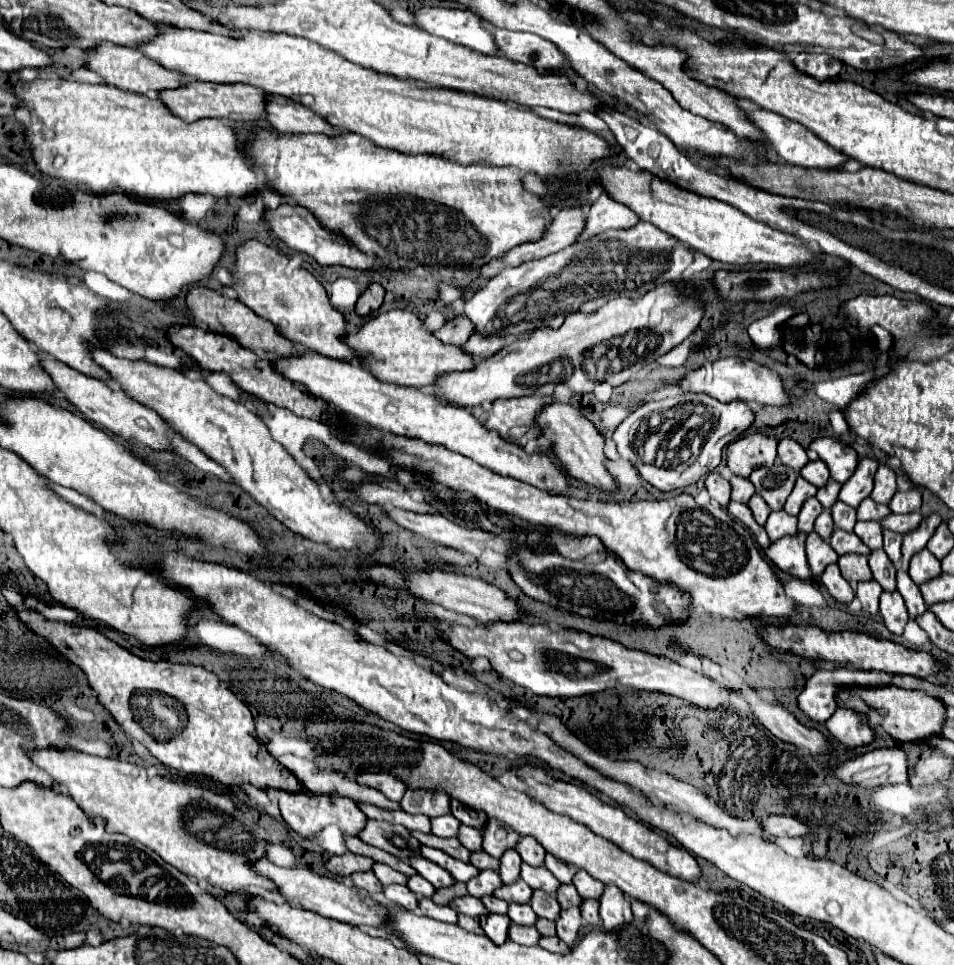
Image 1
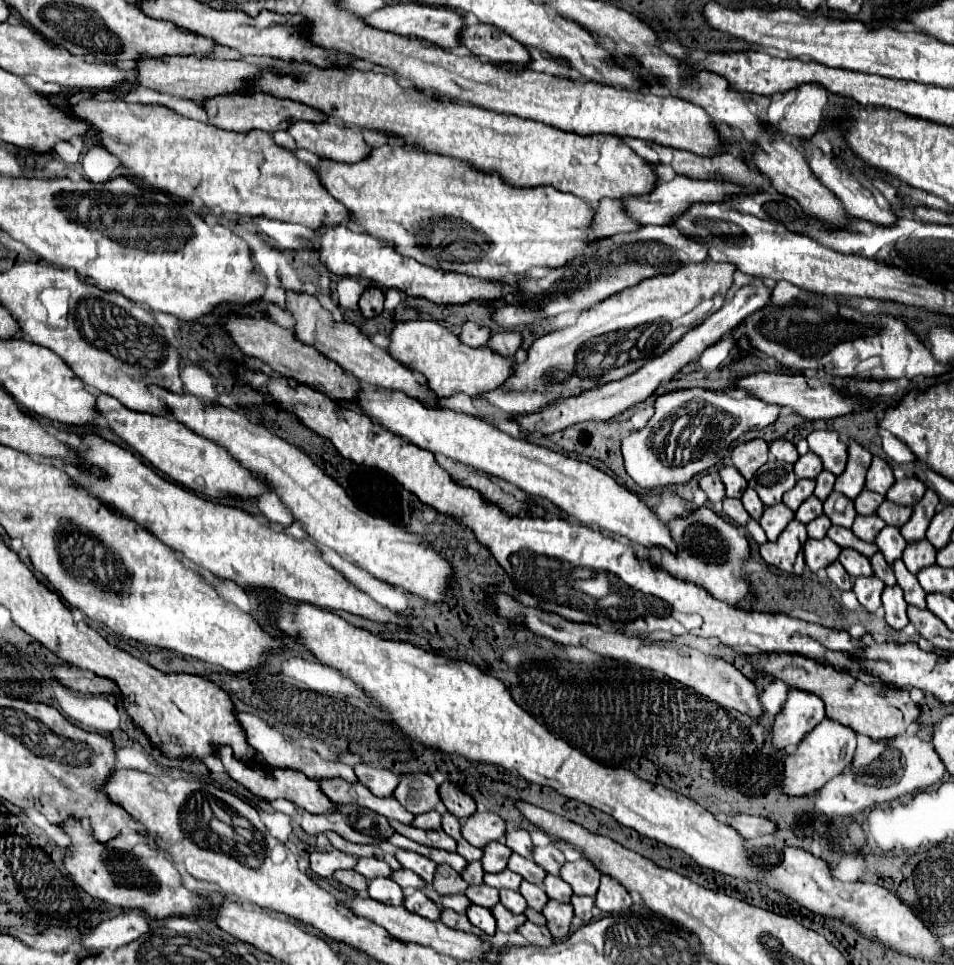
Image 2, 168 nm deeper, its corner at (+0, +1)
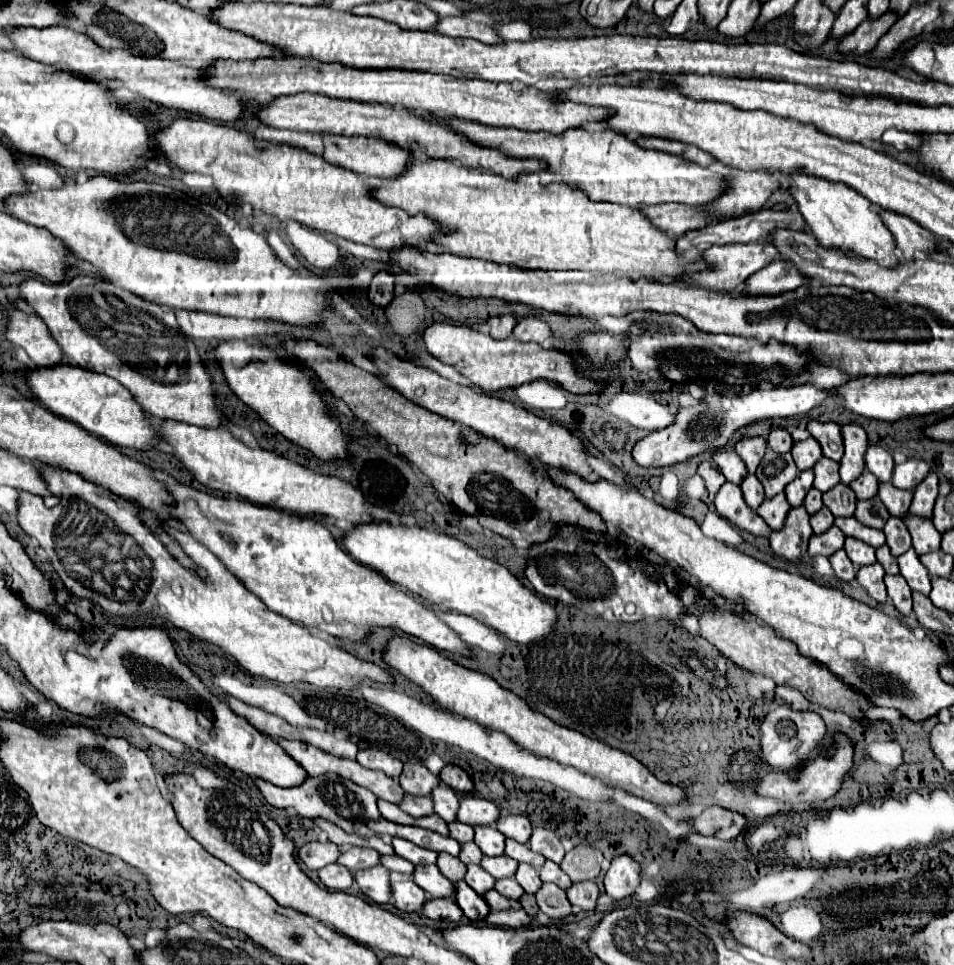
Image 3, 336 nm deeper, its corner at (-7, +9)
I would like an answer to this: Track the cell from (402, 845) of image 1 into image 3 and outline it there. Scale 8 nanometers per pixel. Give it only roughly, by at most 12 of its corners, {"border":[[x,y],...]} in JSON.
{"border":[[340,775],[298,787],[254,779],[276,809],[346,833],[380,819],[376,795]]}

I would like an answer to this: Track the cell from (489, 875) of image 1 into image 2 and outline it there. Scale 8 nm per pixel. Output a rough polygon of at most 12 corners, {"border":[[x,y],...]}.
{"border":[[479,861],[469,863],[461,873],[469,885],[483,883],[483,867]]}

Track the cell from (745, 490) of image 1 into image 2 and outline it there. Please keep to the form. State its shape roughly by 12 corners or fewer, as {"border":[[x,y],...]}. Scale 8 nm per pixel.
{"border":[[733,465],[723,467],[727,497],[741,499],[747,481]]}

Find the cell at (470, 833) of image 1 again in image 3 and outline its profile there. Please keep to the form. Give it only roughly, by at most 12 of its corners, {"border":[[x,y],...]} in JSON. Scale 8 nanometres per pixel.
{"border":[[448,785],[432,791],[434,811],[452,823],[458,797]]}

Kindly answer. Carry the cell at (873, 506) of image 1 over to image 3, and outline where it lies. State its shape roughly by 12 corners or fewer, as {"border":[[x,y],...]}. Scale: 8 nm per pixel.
{"border":[[864,471],[850,487],[858,499],[872,499],[878,479]]}

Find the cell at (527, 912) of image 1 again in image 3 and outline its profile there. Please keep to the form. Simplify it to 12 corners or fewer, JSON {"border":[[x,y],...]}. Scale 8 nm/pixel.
{"border":[[500,879],[494,889],[508,899],[524,893],[516,879]]}

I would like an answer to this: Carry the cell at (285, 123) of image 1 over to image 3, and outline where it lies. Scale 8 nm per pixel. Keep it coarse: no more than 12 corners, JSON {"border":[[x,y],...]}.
{"border":[[324,135],[324,159],[392,179],[412,155],[374,137]]}

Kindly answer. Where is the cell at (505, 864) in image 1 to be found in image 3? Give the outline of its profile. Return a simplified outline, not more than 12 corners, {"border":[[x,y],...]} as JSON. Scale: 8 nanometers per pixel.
{"border":[[474,827],[474,843],[484,855],[504,853],[496,827]]}

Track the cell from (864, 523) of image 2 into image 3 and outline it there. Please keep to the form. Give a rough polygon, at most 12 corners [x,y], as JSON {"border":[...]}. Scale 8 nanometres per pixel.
{"border":[[878,497],[858,501],[854,517],[882,529],[890,517]]}

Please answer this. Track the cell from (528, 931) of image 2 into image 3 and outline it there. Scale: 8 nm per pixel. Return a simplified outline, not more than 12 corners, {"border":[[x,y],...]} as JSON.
{"border":[[490,911],[484,919],[498,927],[526,927],[526,911]]}

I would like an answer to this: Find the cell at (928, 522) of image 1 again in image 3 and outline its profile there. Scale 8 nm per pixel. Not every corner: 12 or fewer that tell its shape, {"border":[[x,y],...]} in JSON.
{"border":[[928,473],[914,489],[910,513],[930,517],[938,477]]}

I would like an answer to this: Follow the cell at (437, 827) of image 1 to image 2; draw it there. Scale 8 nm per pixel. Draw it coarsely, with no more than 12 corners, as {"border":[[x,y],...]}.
{"border":[[439,811],[417,815],[413,827],[439,831],[441,813]]}

